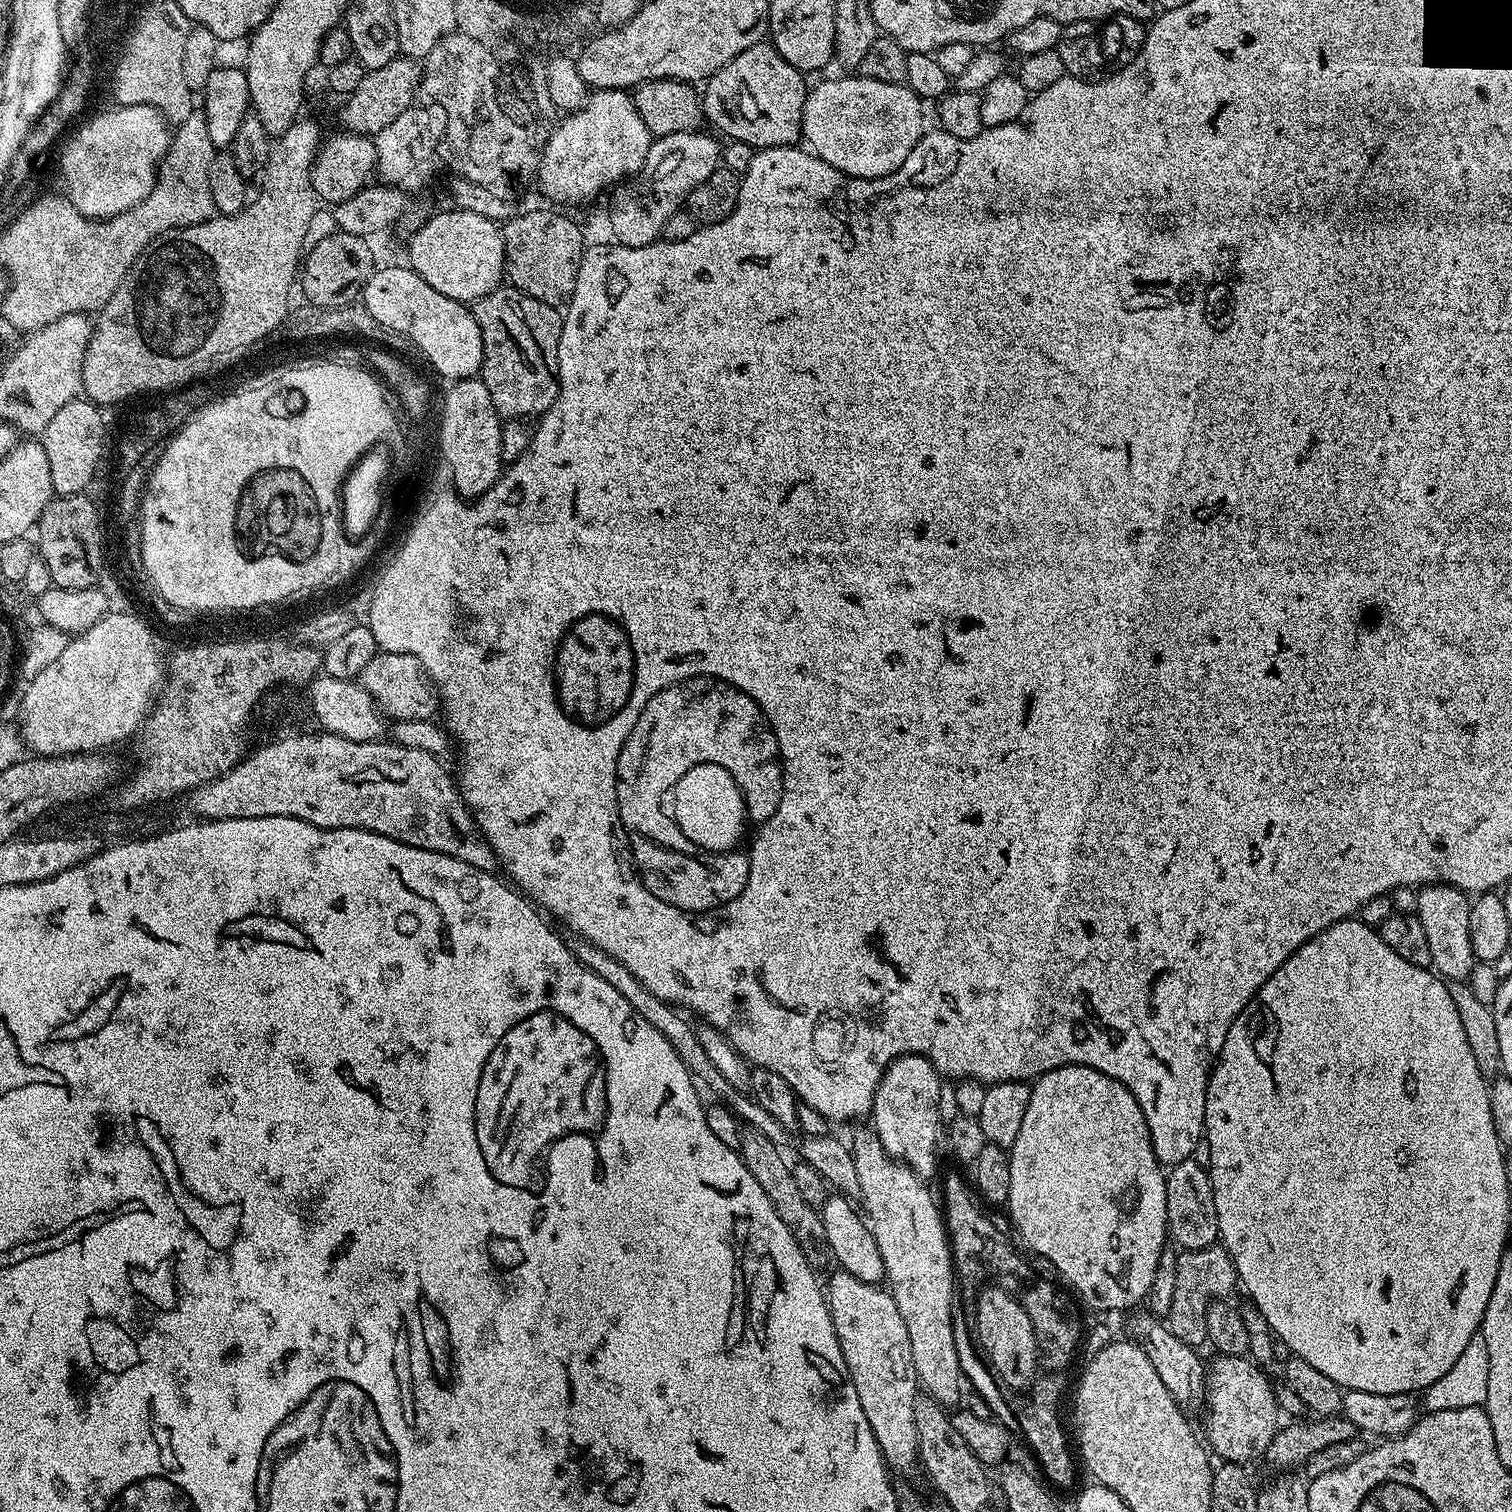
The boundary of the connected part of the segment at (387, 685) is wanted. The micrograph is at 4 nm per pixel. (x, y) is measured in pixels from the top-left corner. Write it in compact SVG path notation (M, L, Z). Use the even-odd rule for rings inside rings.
M377 651L376 656L370 658L366 670L362 670L358 683L368 692L379 711L392 720L430 720L437 715L435 687L418 658L410 654Z

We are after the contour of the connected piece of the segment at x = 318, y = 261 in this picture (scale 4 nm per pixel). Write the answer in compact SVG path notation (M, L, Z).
M333 231L312 252L304 268L304 297L309 304L322 308L350 306L363 297L364 286L374 271L374 248L364 236Z

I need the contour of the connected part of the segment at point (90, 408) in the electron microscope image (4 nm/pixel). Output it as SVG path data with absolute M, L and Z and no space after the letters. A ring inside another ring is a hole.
M77 398L66 402L66 406L62 406L62 410L58 410L58 414L54 414L54 418L50 418L50 422L45 426L42 443L46 450L46 458L50 461L52 491L57 497L81 495L81 484L84 484L85 480L88 480L88 476L101 467L100 459L104 456L104 416L100 412L103 411L91 400Z

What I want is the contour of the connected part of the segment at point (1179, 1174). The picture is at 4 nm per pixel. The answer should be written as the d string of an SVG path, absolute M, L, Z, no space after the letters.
M1194 1158L1173 1164L1165 1173L1164 1181L1164 1207L1165 1221L1170 1236L1174 1236L1173 1243L1180 1248L1205 1251L1213 1247L1213 1242L1219 1237L1219 1220L1216 1217L1215 1192L1212 1189L1211 1175L1203 1163L1198 1164Z

